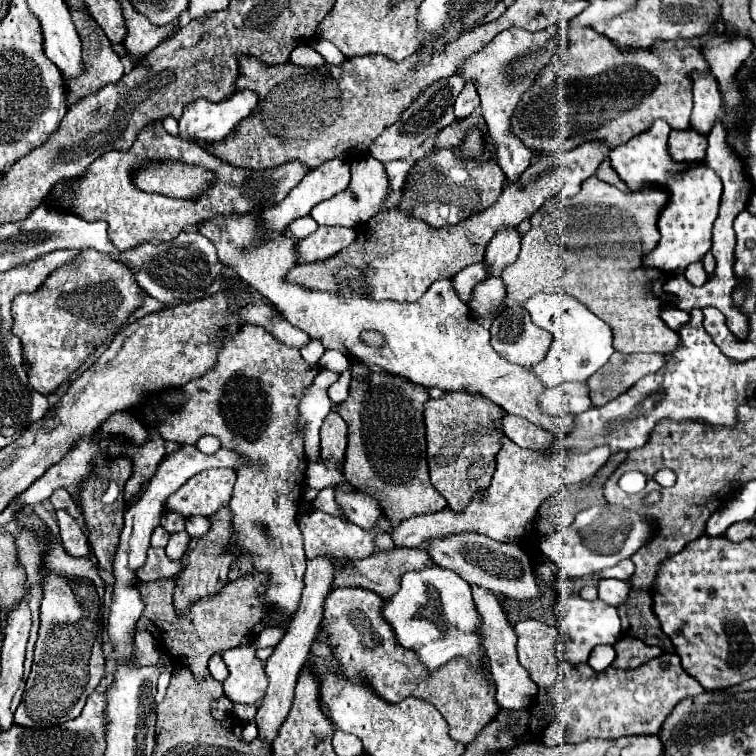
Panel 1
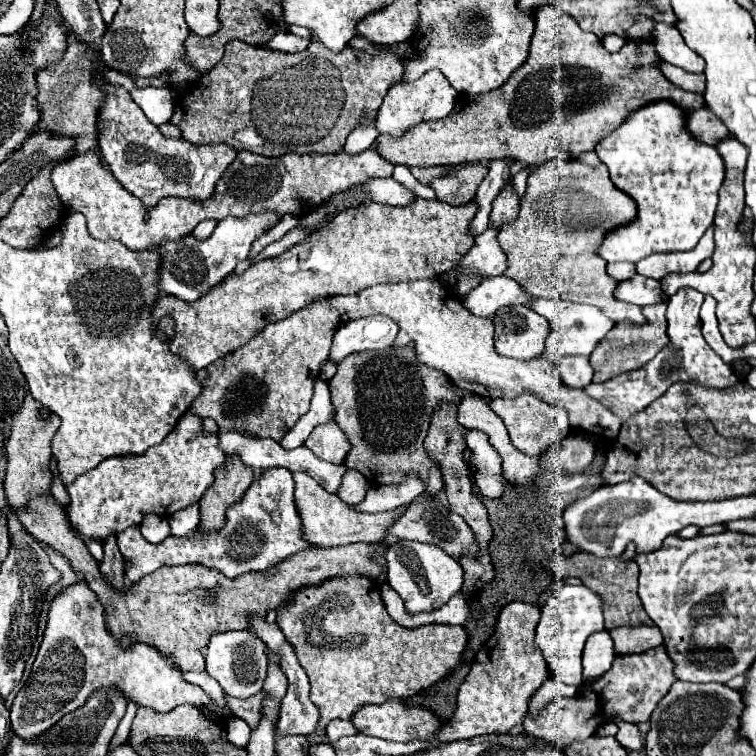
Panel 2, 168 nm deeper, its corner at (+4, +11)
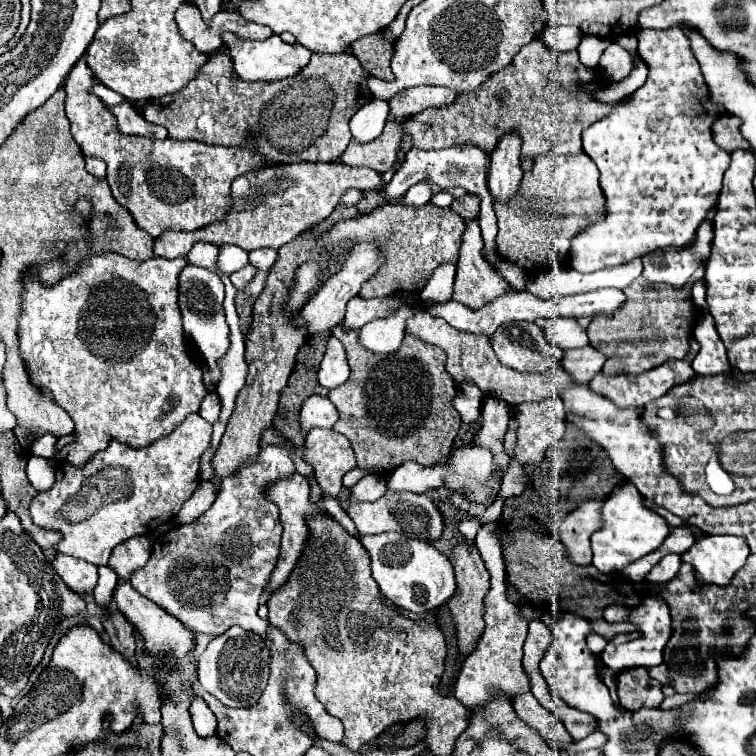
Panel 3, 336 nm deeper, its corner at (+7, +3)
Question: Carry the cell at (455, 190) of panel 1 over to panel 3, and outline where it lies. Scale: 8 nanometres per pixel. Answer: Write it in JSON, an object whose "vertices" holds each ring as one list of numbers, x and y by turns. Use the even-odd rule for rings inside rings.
{"vertices":[[465,193,465,195,457,197,451,203,451,211,457,213,457,215,461,215,465,221,469,221,469,219,475,219,479,215,479,203,481,203,481,197,479,195]]}

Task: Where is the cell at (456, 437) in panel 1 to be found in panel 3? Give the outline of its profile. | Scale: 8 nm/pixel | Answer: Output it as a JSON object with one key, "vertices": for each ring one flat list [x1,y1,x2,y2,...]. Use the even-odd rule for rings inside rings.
{"vertices":[[455,533,455,545,453,545,453,553,451,553,451,565,455,569,455,575,457,575,457,595,453,595,449,599,449,609,453,613,453,619,455,619,455,625,457,625,457,641,459,641,459,651,461,655,469,655,479,637,483,635,483,627,485,627,485,621,483,621,483,611,485,611,485,595,491,587,489,579,489,571,485,567,485,561,477,549,475,543,469,543,465,535,461,533]]}

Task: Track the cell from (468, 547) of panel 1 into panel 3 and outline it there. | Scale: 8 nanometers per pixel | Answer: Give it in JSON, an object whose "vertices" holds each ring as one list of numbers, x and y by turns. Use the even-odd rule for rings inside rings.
{"vertices":[[343,489,337,495,339,503,347,505,347,515,353,519,355,527,361,535,379,535,387,531,397,531,407,537,415,537,425,543,433,543,441,539,443,533,443,515,435,507,435,503,427,495,415,495,415,493,393,493,387,491,379,501,375,503,359,503,359,501,347,501,347,489]]}

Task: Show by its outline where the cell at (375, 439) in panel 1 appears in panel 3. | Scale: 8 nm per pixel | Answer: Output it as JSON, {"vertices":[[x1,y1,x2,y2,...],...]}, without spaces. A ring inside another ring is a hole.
{"vertices":[[337,325,333,329,333,335,345,345,347,363,351,369,349,379,343,385,329,391,329,399,339,411,339,421,335,423,333,429,349,437,357,457,357,467,369,469,371,473,383,477,395,471,405,461,417,461,423,467,445,463,453,447,453,439,459,433,461,417,453,407,455,381,443,369,443,351,435,349,433,345,419,343,417,337,405,335,397,353,377,355,359,345,357,331,343,331,341,325]]}

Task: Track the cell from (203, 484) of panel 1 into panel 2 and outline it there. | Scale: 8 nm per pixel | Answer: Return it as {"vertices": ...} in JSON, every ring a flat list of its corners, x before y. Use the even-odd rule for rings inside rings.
{"vertices":[[186,413,160,445,146,449,142,455,104,459,98,467,66,485,70,497,66,515,80,535,104,543,108,535,118,535,132,525,140,525,146,513,170,517,174,511,200,501,214,481,214,469,224,461,226,455,218,449,218,433,206,431,202,417]]}

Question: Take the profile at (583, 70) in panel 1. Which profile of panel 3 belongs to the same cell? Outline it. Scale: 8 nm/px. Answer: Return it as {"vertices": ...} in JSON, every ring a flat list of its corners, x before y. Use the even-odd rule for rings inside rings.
{"vertices":[[537,37,531,43,527,43,513,57,513,61,511,61,511,65,507,65,507,69,501,69,499,73,495,73,495,77,491,77,491,81,483,83,479,87,479,93,467,93,467,97,457,97,455,103,447,105,447,109,427,109,415,117,409,117,405,123,387,121,383,133,375,141,369,141,367,145,359,145,357,141,351,141,339,161,345,165,369,167,369,169,375,169,377,173,399,169,403,165,401,151,403,151,405,137,411,137,411,147,415,147,415,149,429,151,429,149,443,149,443,147,453,147,453,145,475,145,491,155,495,151,499,139,513,131,523,141,521,159,535,159,535,157,551,153,551,151,563,153,563,155,567,155,567,153,577,155,583,151,581,133,587,127,591,127,595,121,607,117,615,107,627,105,631,101,631,97,623,97,621,101,615,101,615,103,601,103,595,99,595,91,603,89,603,87,605,87,603,75,597,69,587,69,579,61,577,49,573,49,569,53,553,53,551,49,547,49,545,41,541,37]]}

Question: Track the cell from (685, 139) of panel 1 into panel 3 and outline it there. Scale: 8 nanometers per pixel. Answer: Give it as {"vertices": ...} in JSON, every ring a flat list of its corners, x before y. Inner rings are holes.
{"vertices":[[721,115,713,123,713,139,719,147,723,147,729,153,735,149,749,149,749,143,739,133,739,119,737,117]]}

